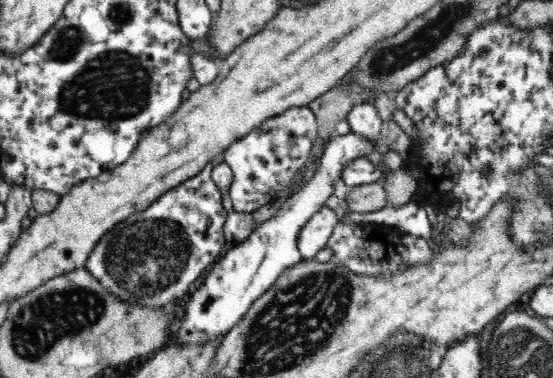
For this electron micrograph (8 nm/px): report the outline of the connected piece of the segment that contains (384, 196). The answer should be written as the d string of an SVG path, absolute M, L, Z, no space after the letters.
M376 181L371 185L352 187L347 203L352 213L376 212L389 206L389 197L382 181Z

